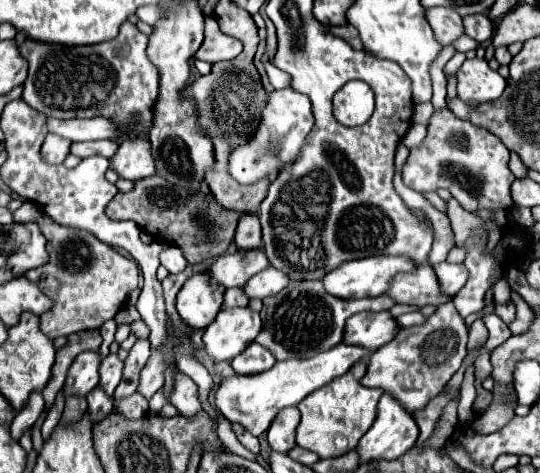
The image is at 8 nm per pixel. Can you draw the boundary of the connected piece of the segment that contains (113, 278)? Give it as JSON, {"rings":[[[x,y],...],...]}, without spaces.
{"rings":[[[47,214],[37,218],[37,226],[47,238],[49,262],[25,272],[25,278],[53,300],[53,308],[39,316],[41,332],[53,340],[81,330],[97,330],[103,322],[115,318],[125,304],[127,292],[139,284],[137,262],[119,254],[91,232],[57,224]]]}

